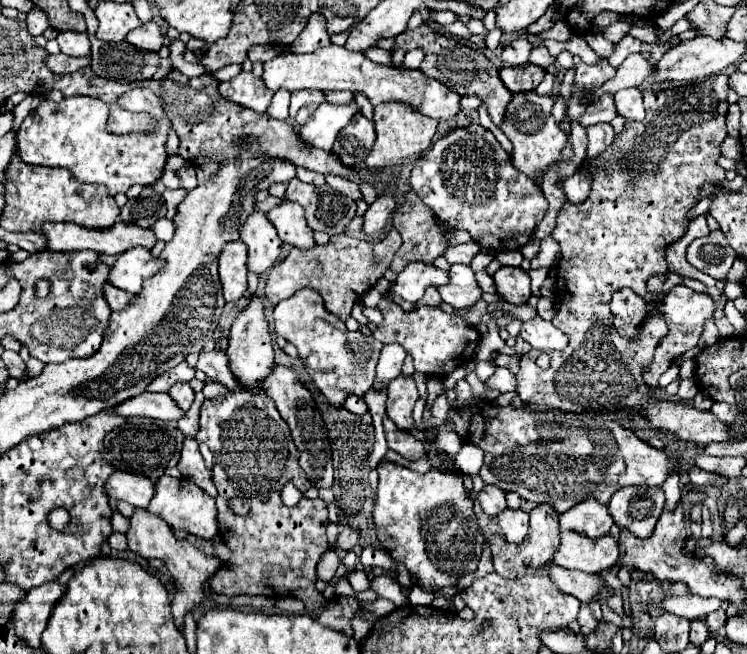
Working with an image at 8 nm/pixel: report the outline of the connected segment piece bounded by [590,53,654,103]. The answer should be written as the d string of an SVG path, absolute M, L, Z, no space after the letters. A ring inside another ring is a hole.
M632 53L626 57L626 61L620 65L620 69L616 71L616 75L604 83L604 87L600 87L600 91L596 91L596 95L592 97L590 103L594 103L602 93L616 93L620 89L626 89L626 87L640 87L642 81L652 73L652 63L646 61L642 57L642 53Z

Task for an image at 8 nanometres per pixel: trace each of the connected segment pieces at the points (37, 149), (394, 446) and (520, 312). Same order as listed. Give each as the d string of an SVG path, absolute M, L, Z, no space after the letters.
M135 88L120 97L120 106L131 112L144 112L152 115L158 121L158 129L152 133L130 133L130 135L114 135L106 131L108 105L96 97L64 97L60 103L50 99L42 99L42 103L28 113L22 121L22 127L16 133L16 153L28 165L44 165L44 167L66 167L76 175L76 179L84 183L102 183L108 187L110 195L126 193L132 185L154 185L164 171L166 165L166 135L172 127L166 113L160 109L160 99L146 88Z
M384 417L384 433L386 433L386 441L388 447L396 453L400 453L406 459L420 459L426 455L426 443L418 441L412 433L402 433L396 429L396 425Z
M503 301L502 303L503 311L509 313L509 315L514 319L518 318L522 321L528 321L530 319L533 319L537 315L536 310L527 306L526 304L516 306L506 303L505 301Z

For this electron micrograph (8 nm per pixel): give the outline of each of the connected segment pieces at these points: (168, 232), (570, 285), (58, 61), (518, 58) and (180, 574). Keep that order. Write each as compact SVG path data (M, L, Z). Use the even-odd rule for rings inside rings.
M166 218L156 221L152 226L152 229L154 230L157 239L164 242L171 241L174 236L174 224L172 223L172 220Z
M716 73L712 75L712 79L688 83L660 93L644 91L646 119L640 123L628 123L626 129L616 135L614 145L608 147L604 159L600 159L600 167L596 167L596 179L592 179L592 191L588 199L580 205L564 203L558 213L558 225L552 233L552 237L560 243L562 253L556 283L560 283L564 289L564 301L560 303L560 309L555 313L552 323L566 333L568 345L564 351L550 353L548 369L540 369L536 365L536 357L540 355L538 350L532 349L524 357L520 357L516 392L520 393L522 401L532 401L534 407L556 407L566 413L582 413L590 407L596 407L598 411L612 411L614 407L642 407L644 417L654 429L674 433L680 439L700 445L712 441L728 441L730 433L726 423L718 421L710 411L698 411L696 407L652 399L650 389L644 387L644 367L648 367L656 345L668 331L664 319L660 319L660 313L654 311L648 323L640 327L638 341L620 339L620 335L616 335L616 329L612 327L610 315L610 299L612 293L618 289L634 289L634 293L646 293L646 301L654 303L662 293L650 295L650 291L646 289L646 281L652 275L662 273L666 277L664 289L672 289L680 283L682 277L668 271L664 251L670 243L686 233L688 223L684 219L686 213L698 203L702 185L706 181L724 181L724 169L716 165L716 159L720 157L720 143L726 137L726 95L728 77L724 73Z
M58 53L58 55L48 55L44 59L44 63L48 65L50 71L60 75L60 73L74 73L74 71L86 67L90 63L90 57L68 57L64 53Z
M518 37L516 41L512 41L512 45L504 47L502 61L506 61L508 65L524 65L528 63L530 51L532 51L532 43L526 37Z
M136 509L136 513L130 519L132 527L126 533L128 537L128 547L130 551L134 551L140 557L148 557L148 559L160 559L164 561L168 573L174 579L174 599L172 599L172 615L174 615L174 623L180 631L184 631L184 617L188 613L192 613L204 599L204 583L216 573L216 567L220 567L220 559L202 553L200 549L192 547L188 541L180 541L172 535L172 529L156 515L148 513L146 509Z

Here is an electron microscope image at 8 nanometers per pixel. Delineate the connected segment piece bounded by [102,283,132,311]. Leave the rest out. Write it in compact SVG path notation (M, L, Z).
M104 283L102 289L104 289L104 299L112 311L120 311L124 307L124 303L128 303L128 299L132 299L132 295L128 295L126 291L120 291L118 287L112 287L110 283Z

